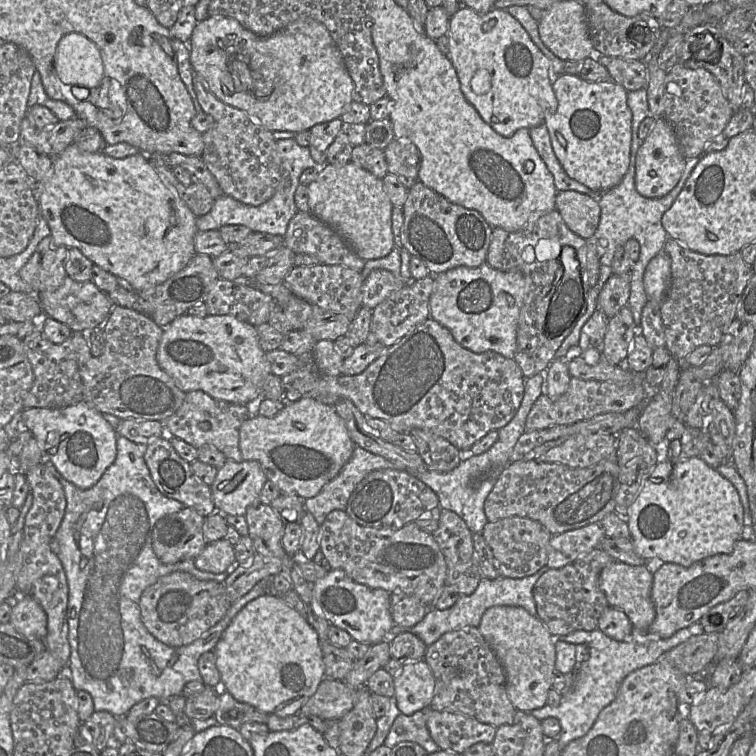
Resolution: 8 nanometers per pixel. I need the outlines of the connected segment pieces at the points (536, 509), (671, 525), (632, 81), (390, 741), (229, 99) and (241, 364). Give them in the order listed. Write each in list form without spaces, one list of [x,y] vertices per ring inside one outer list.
[[[538,460],[516,461],[509,463],[485,504],[485,515],[490,522],[513,516],[525,517],[539,521],[551,534],[557,535],[578,529],[601,520],[610,512],[615,511],[616,496],[620,488],[619,466],[615,460],[603,460],[588,468],[571,468],[561,463],[546,463]]]
[[[665,437],[653,445],[657,452],[656,467],[644,481],[626,517],[635,551],[646,561],[659,559],[664,563],[675,563],[684,567],[716,554],[732,553],[735,542],[741,539],[744,527],[744,509],[737,489],[717,469],[698,456],[671,463],[669,444],[670,440]]]
[[[597,53],[593,58],[605,66],[612,80],[621,84],[627,91],[647,88],[648,68],[644,61],[605,56],[601,53]]]
[[[422,710],[412,715],[400,713],[394,720],[384,745],[391,749],[404,741],[418,743],[428,754],[440,750],[429,733],[426,714]]]
[[[207,17],[197,23],[189,40],[188,46],[190,49],[190,63],[194,71],[194,75],[201,77],[204,80],[206,86],[215,95],[215,97],[227,105],[246,112],[252,119],[271,132],[285,131],[294,132],[297,134],[302,131],[310,130],[316,124],[321,124],[336,118],[340,118],[346,111],[347,107],[354,101],[354,82],[348,72],[335,41],[327,28],[321,22],[309,17],[300,18],[289,24],[286,28],[270,36],[257,36],[253,32],[243,27],[234,18]]]
[[[189,314],[174,319],[166,328],[157,350],[159,366],[188,393],[200,390],[213,398],[232,404],[247,405],[262,395],[262,384],[271,373],[266,353],[259,345],[256,327],[231,315],[207,315],[197,317]]]

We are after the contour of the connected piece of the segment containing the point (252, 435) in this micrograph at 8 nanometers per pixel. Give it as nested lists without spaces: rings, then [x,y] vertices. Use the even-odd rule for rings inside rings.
[[[302,397],[294,402],[286,402],[284,409],[282,409],[274,417],[267,418],[258,415],[251,416],[249,419],[247,419],[240,427],[239,446],[243,459],[245,461],[258,462],[262,467],[265,475],[267,476],[267,479],[270,480],[273,484],[275,484],[281,491],[281,493],[288,494],[290,496],[297,496],[302,499],[309,499],[316,496],[321,491],[321,489],[341,471],[341,469],[352,456],[353,450],[355,448],[355,443],[350,438],[344,421],[337,414],[333,405],[321,403],[311,397]]]

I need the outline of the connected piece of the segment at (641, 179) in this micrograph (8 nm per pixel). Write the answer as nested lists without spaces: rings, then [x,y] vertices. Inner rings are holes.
[[[664,116],[657,118],[651,132],[641,143],[636,155],[636,190],[646,198],[664,197],[681,179],[686,160],[687,159],[682,153],[678,139],[669,122]]]

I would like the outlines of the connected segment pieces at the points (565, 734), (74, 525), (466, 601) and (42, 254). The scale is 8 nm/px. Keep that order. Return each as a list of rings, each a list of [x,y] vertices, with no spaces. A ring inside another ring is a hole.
[[[699,622],[677,631],[667,639],[661,639],[659,636],[647,634],[647,632],[636,632],[634,638],[628,641],[617,641],[605,635],[599,628],[592,631],[574,630],[560,638],[574,645],[586,645],[589,648],[588,659],[581,664],[576,662],[574,684],[570,690],[562,693],[562,700],[558,706],[554,707],[546,704],[542,708],[532,710],[529,713],[540,721],[549,717],[558,719],[561,732],[556,739],[560,750],[562,750],[571,741],[588,733],[599,713],[616,698],[625,677],[633,671],[657,662],[660,656],[690,637],[703,633],[705,633],[703,626]]]
[[[117,436],[117,456],[100,480],[89,489],[80,489],[62,475],[59,482],[66,496],[66,509],[55,539],[60,544],[57,555],[64,568],[68,583],[68,641],[71,648],[69,678],[77,691],[88,692],[94,702],[95,711],[108,711],[115,717],[125,717],[128,711],[140,701],[156,697],[162,702],[182,695],[188,682],[203,682],[198,669],[200,656],[213,651],[222,633],[233,618],[251,600],[266,595],[271,578],[259,581],[248,593],[231,605],[225,616],[200,638],[189,645],[171,647],[158,641],[145,627],[139,607],[143,591],[157,580],[174,571],[191,574],[198,580],[225,582],[227,576],[239,566],[235,564],[225,573],[214,574],[199,570],[195,559],[174,564],[162,563],[152,547],[152,532],[156,523],[167,515],[177,513],[185,506],[165,496],[154,483],[145,462],[146,444],[135,443],[124,436]]]
[[[544,566],[535,574],[524,578],[508,578],[500,576],[496,579],[488,579],[483,577],[472,594],[461,595],[453,606],[445,610],[429,608],[424,618],[408,630],[420,638],[428,647],[445,633],[465,627],[478,628],[485,611],[493,606],[521,607],[531,615],[537,616],[536,604],[533,598],[533,588],[539,577],[549,569],[548,566]]]
[[[48,235],[40,241],[32,257],[22,267],[20,276],[37,293],[54,291],[67,276],[67,256],[68,249],[58,245],[52,235]]]

